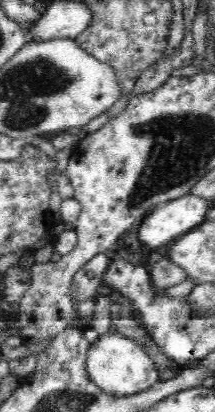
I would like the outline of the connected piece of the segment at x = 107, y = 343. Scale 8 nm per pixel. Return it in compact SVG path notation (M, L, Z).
M106 333L99 335L91 343L86 356L86 371L90 373L91 381L99 388L117 395L139 392L160 382L160 371L153 365L152 358L140 347L140 344L121 333Z

